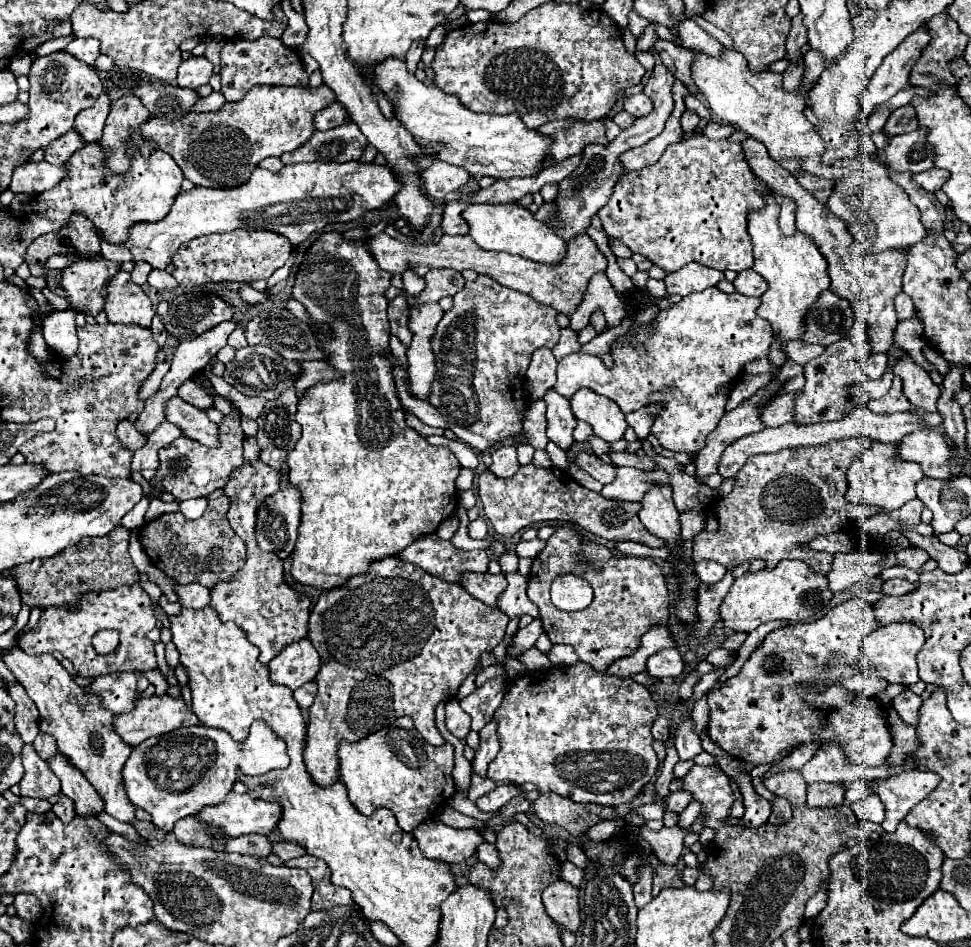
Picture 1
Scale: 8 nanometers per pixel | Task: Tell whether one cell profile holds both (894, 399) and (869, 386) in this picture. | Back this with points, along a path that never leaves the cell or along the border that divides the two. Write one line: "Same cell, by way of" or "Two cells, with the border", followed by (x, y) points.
Two cells, with the border (869, 399), (877, 399), (883, 397), (890, 390), (893, 381), (893, 376)

